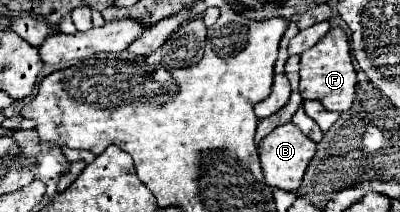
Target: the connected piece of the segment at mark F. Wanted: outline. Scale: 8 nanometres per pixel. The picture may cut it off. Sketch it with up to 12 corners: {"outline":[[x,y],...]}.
{"outline":[[343,29],[301,55],[299,93],[343,113],[357,73]]}

